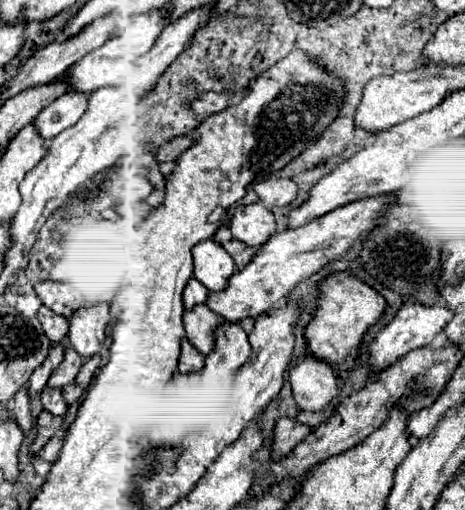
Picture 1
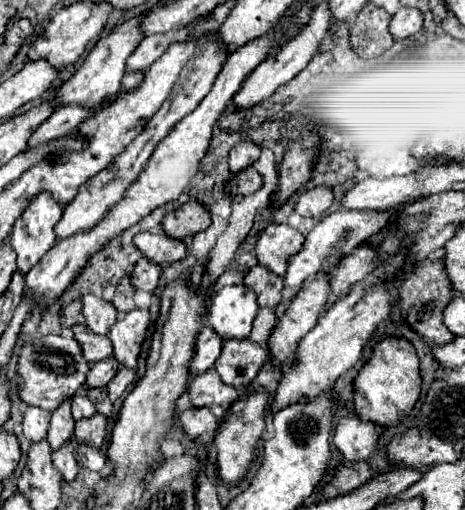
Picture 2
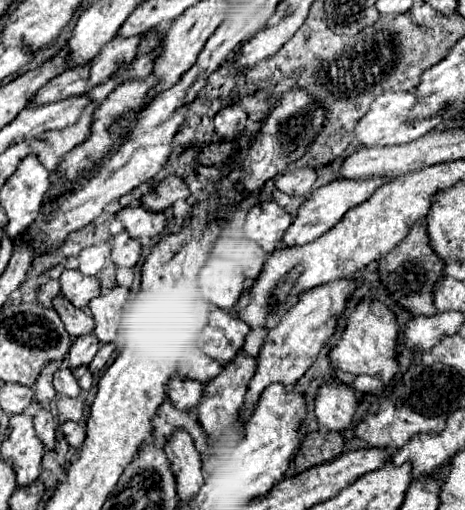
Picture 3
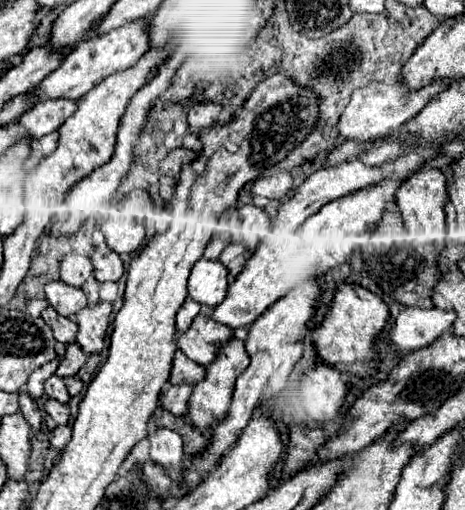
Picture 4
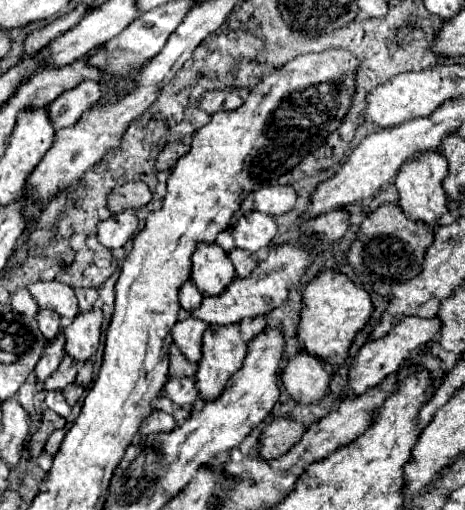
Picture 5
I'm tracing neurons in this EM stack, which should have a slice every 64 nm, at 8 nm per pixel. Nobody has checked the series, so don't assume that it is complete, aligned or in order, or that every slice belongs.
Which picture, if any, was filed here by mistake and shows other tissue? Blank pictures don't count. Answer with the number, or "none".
none

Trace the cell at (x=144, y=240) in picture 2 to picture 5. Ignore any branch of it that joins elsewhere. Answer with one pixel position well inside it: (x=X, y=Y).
(x=113, y=233)

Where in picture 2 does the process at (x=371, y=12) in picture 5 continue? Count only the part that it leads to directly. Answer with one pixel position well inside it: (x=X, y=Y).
(x=408, y=22)

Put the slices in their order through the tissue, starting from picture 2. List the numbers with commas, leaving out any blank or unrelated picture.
2, 3, 4, 1, 5

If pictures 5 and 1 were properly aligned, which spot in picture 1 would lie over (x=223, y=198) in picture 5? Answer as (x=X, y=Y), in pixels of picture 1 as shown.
(x=222, y=192)

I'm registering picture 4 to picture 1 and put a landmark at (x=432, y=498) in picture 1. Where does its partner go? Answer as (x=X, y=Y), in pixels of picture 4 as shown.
(x=439, y=491)

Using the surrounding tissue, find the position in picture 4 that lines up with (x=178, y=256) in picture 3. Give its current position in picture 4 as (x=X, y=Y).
(x=163, y=269)

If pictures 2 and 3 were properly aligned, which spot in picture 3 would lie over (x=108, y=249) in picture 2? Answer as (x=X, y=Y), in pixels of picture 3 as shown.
(x=93, y=223)

